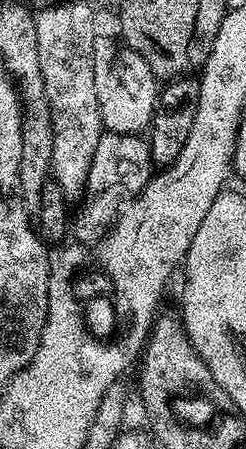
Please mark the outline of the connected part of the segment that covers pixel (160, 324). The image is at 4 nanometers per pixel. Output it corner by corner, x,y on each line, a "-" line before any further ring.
160,315
154,321
145,351
141,356
141,363
138,365
138,368
140,367
139,392
143,395
144,402
147,403
149,424
167,424
171,421
171,408
163,405
163,400
172,403
173,399
168,392
178,389
177,372
183,372
181,382
189,387
186,388
189,390
195,390
198,384
208,383
211,380
209,370
203,359
195,352
195,347
192,346
184,325
176,317
175,320
171,316

